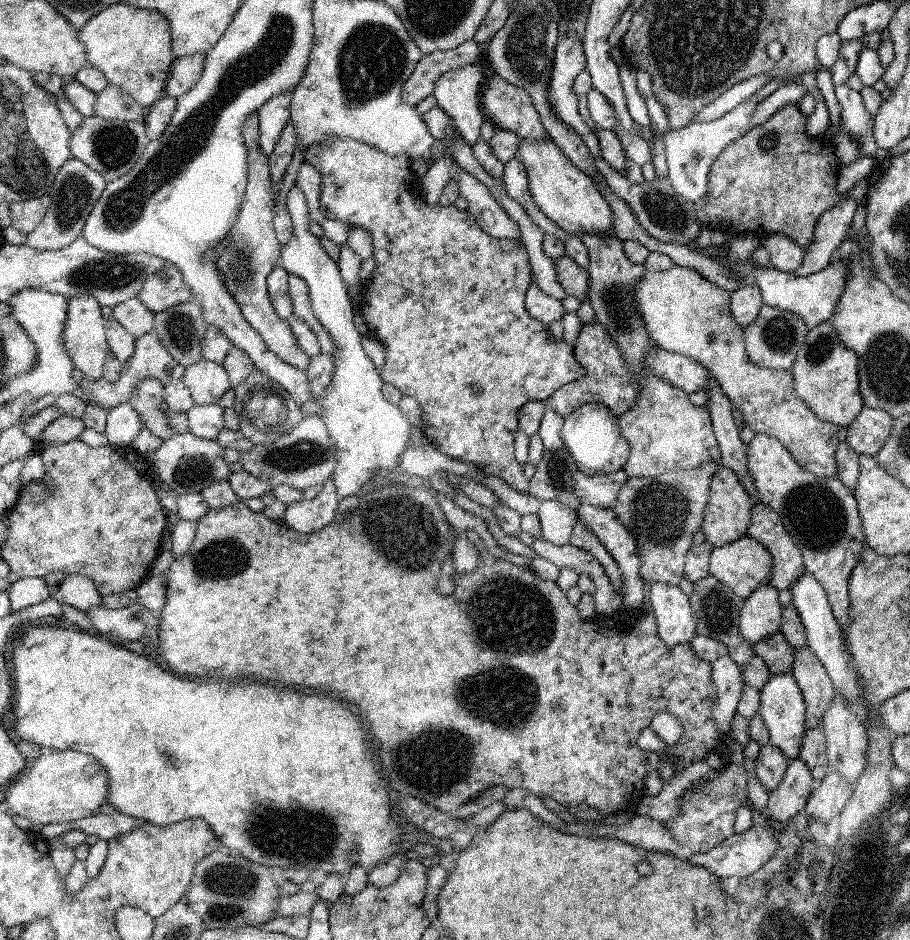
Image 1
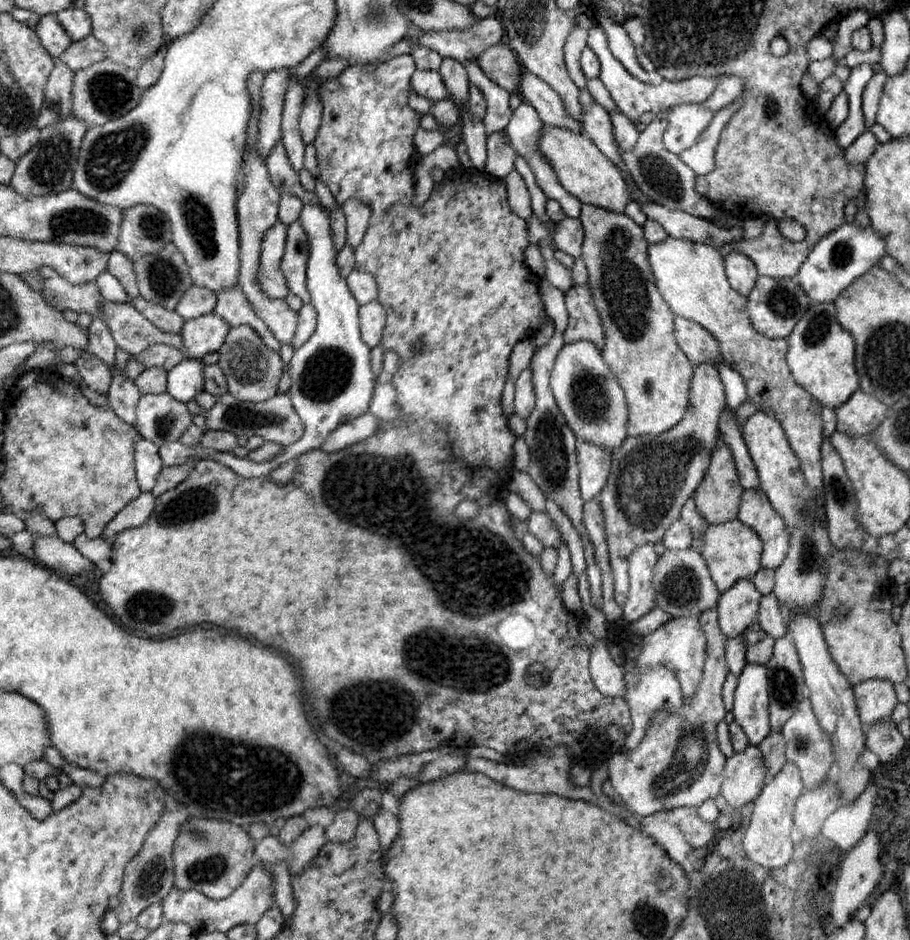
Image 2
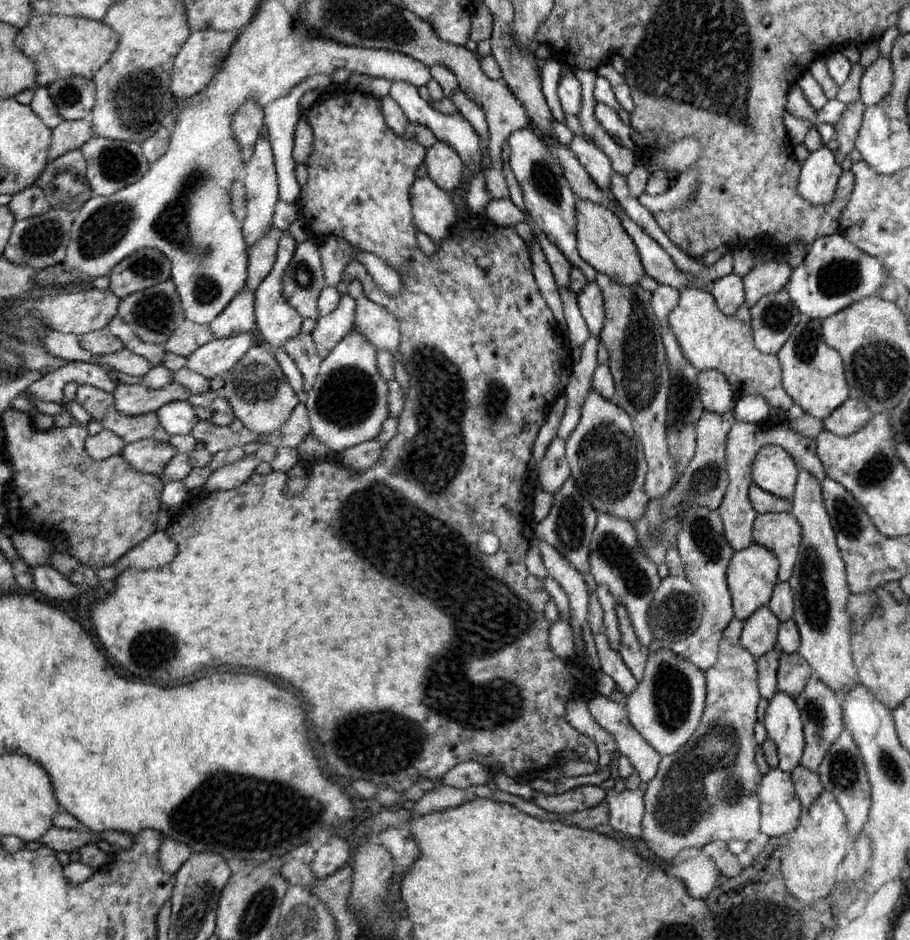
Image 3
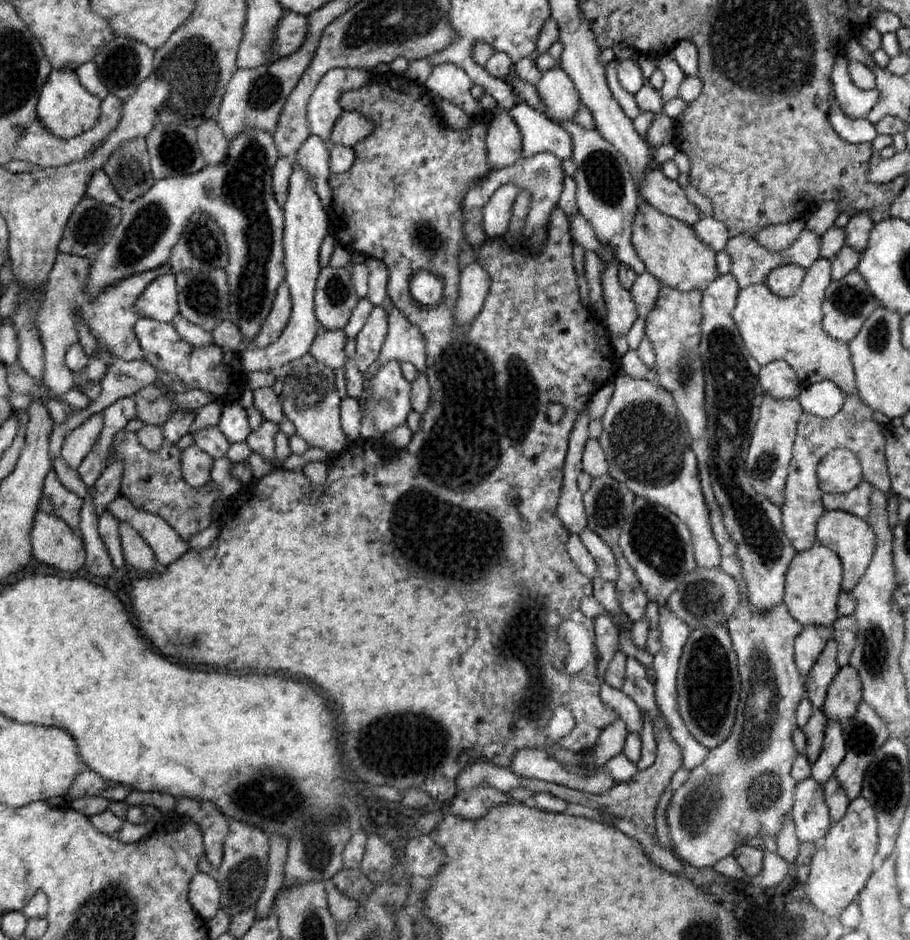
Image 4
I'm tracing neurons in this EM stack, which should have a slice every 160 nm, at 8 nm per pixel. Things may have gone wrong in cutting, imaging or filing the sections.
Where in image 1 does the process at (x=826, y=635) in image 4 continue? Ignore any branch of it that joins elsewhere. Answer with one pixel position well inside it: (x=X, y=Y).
(x=762, y=613)

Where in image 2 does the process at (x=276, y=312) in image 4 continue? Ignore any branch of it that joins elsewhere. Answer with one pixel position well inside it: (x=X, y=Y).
(x=233, y=306)

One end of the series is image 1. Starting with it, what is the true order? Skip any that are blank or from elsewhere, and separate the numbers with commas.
1, 2, 3, 4

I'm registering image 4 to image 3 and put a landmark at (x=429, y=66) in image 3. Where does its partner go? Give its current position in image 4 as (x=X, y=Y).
(x=489, y=70)

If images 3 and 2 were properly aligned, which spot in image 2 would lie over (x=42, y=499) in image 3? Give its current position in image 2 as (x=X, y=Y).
(x=42, y=456)

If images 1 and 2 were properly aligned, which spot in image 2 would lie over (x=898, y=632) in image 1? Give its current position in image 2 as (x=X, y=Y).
(x=868, y=616)

